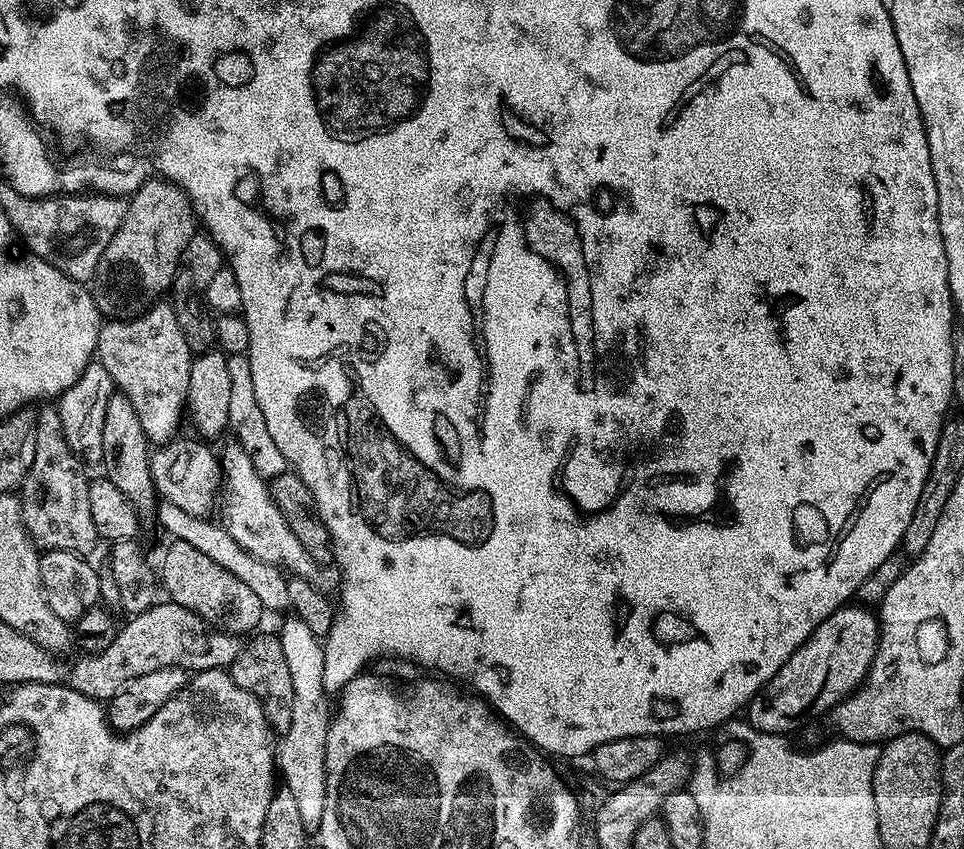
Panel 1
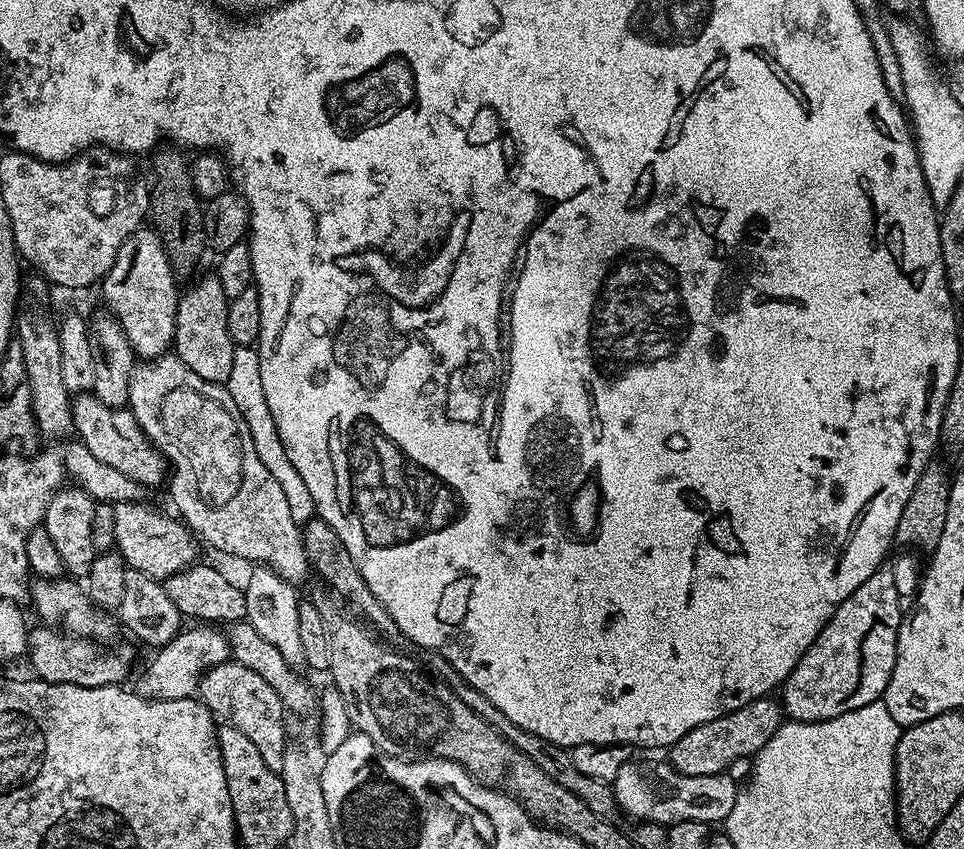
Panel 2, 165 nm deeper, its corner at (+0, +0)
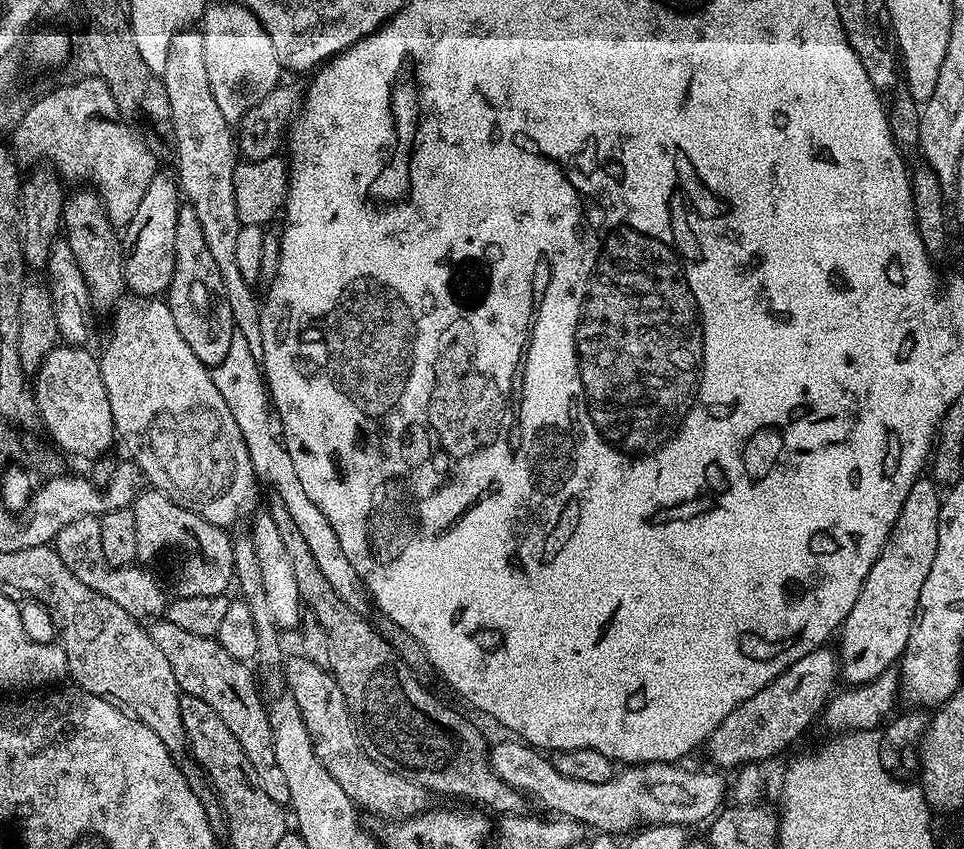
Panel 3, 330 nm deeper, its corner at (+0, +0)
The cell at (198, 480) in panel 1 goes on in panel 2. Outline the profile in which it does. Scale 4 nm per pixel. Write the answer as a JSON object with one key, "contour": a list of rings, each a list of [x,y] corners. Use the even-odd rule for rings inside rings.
{"contour":[[[91,394],[77,395],[72,401],[72,427],[79,443],[84,444],[98,462],[114,466],[114,470],[126,474],[126,478],[144,485],[148,490],[152,490],[155,484],[165,483],[166,461],[144,437],[144,431],[127,407],[111,408],[98,402],[98,398]]]}

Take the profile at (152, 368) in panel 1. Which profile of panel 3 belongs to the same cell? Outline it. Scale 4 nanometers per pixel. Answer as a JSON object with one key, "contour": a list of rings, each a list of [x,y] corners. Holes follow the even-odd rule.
{"contour":[[[157,171],[156,177],[150,182],[150,186],[146,186],[146,194],[142,197],[142,202],[138,206],[138,210],[134,214],[134,218],[129,220],[122,232],[122,243],[124,245],[124,282],[129,293],[137,296],[147,296],[149,298],[159,297],[161,294],[167,293],[170,282],[174,278],[174,226],[178,226],[178,210],[182,203],[182,193],[180,185],[177,183],[177,177],[170,171]]]}

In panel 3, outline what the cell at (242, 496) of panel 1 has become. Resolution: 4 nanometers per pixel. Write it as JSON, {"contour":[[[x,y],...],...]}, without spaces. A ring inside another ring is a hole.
{"contour":[[[128,294],[116,305],[112,316],[112,329],[104,344],[104,353],[99,353],[100,373],[110,398],[110,414],[114,418],[116,440],[124,443],[131,459],[140,469],[143,479],[153,489],[164,492],[178,506],[196,512],[206,522],[228,530],[239,520],[247,521],[257,511],[256,499],[261,485],[256,471],[242,442],[242,430],[230,414],[218,386],[214,386],[209,365],[203,364],[186,346],[186,338],[178,334],[174,314],[170,314],[167,303],[160,298],[149,298]]]}

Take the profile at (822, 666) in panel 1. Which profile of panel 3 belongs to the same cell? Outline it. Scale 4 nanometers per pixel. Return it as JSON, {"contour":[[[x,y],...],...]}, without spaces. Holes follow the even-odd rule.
{"contour":[[[921,478],[914,482],[914,486],[910,486],[910,494],[906,498],[906,502],[902,502],[902,510],[896,519],[896,525],[890,530],[888,540],[884,543],[884,549],[878,554],[878,558],[874,562],[874,566],[870,566],[870,574],[866,574],[866,582],[862,582],[862,590],[858,590],[858,602],[854,602],[854,610],[850,610],[850,614],[844,619],[843,624],[838,629],[838,640],[840,636],[840,648],[838,647],[838,655],[840,658],[840,674],[849,685],[865,684],[874,678],[878,678],[878,674],[889,671],[904,655],[908,648],[908,643],[912,637],[912,629],[916,626],[918,619],[918,609],[920,607],[920,591],[922,586],[926,586],[926,578],[930,574],[930,566],[934,566],[934,554],[938,550],[938,514],[940,513],[941,493],[936,493],[938,484],[932,478]]]}

